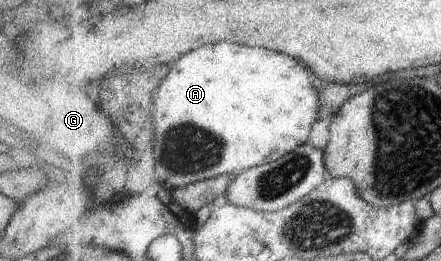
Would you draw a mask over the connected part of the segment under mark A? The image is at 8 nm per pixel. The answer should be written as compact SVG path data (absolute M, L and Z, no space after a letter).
M218 42L217 44L208 44L188 52L171 66L170 73L159 85L153 101L155 131L152 148L158 161L156 166L158 181L165 188L174 191L176 188L181 188L206 178L234 172L240 173L252 169L254 166L276 161L287 153L293 152L298 146L306 144L313 125L319 119L321 107L320 89L314 87L314 84L312 85L315 77L317 75L306 64L302 64L299 59L292 56L288 57L288 54L279 51L268 51L268 49L262 48L254 49L250 46Z

